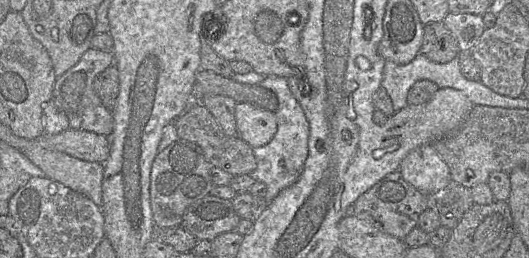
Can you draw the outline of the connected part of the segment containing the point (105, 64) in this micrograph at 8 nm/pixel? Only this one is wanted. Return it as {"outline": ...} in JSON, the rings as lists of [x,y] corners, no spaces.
{"outline":[[[89,48],[75,66],[56,78],[52,100],[66,113],[71,129],[86,130],[104,136],[112,134],[114,127],[113,116],[96,94],[94,80],[113,64],[114,55],[112,53]]]}

